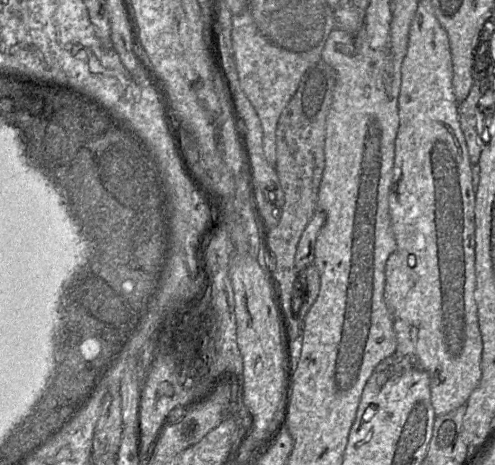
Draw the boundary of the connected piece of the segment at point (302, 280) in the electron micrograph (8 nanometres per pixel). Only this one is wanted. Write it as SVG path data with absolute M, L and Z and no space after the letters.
M314 264L298 273L292 292L291 309L294 316L304 323L320 290L320 275Z

